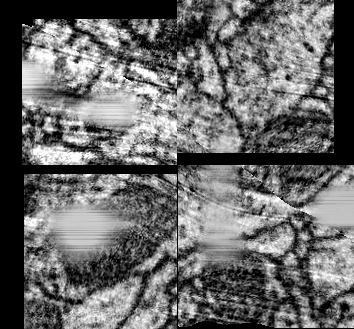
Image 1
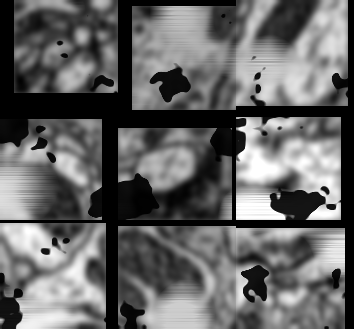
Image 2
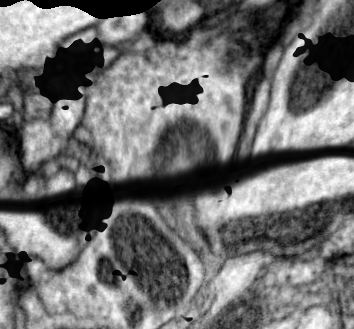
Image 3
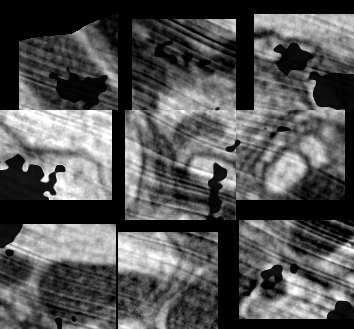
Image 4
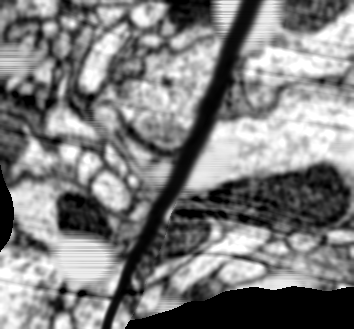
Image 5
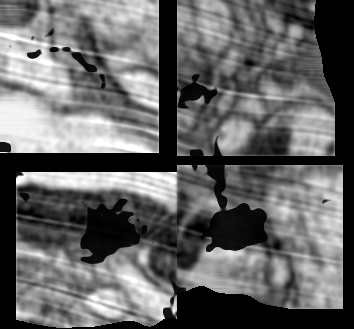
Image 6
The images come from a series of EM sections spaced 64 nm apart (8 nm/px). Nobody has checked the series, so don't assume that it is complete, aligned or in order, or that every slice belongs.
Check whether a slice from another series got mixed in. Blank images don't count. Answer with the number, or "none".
1

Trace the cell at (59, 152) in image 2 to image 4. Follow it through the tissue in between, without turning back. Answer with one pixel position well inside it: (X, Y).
(290, 169)

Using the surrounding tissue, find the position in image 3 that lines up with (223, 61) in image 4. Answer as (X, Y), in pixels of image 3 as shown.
(164, 31)

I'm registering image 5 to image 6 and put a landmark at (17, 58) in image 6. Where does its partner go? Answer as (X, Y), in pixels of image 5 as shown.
(298, 59)

